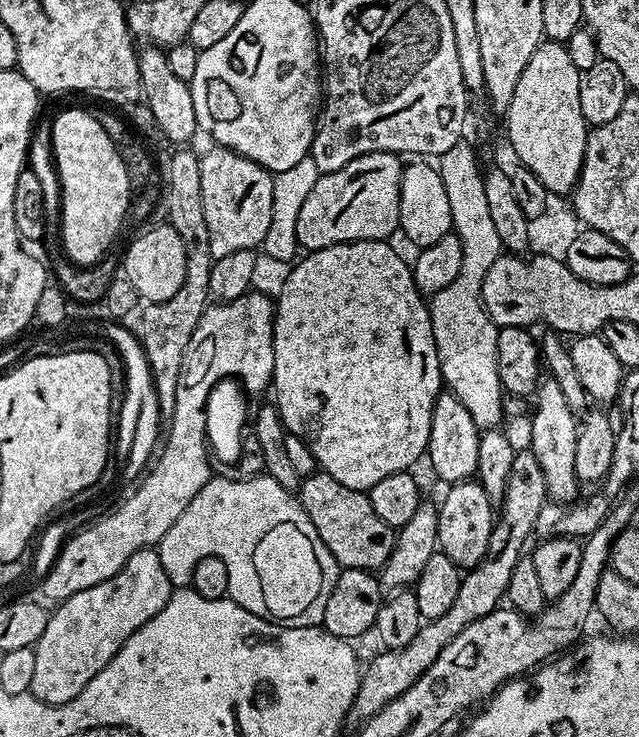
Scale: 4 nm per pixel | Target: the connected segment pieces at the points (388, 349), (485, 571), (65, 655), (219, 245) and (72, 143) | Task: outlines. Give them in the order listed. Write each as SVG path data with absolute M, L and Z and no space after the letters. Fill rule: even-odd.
M355 240L349 244L335 244L329 248L309 251L305 256L308 256L305 260L297 259L291 265L285 285L282 286L280 295L274 300L272 318L274 370L271 382L274 392L276 388L274 403L280 411L285 429L302 442L306 442L310 454L314 454L317 465L326 474L330 474L330 478L342 482L342 486L350 486L359 492L367 492L374 486L374 482L379 482L381 478L386 478L390 474L407 472L414 458L428 451L434 402L442 391L438 350L432 329L432 314L425 297L421 296L416 289L411 267L403 263L383 240Z
M530 450L517 451L514 466L510 466L510 478L506 478L506 494L495 513L495 524L485 556L477 565L461 575L458 598L454 598L450 610L446 610L442 618L421 623L418 634L414 634L414 638L406 642L406 646L380 650L369 664L363 665L358 694L354 694L350 713L353 721L368 720L374 714L378 714L378 710L394 702L398 694L410 690L410 686L414 686L414 682L418 682L418 678L422 678L422 674L426 674L426 670L434 666L444 647L454 638L458 638L458 634L462 634L462 630L466 630L470 622L501 607L502 601L507 597L514 566L525 555L524 543L533 535L534 522L548 499L546 480L543 478L538 458Z
M155 547L143 548L133 554L106 582L90 586L90 590L78 590L66 602L55 605L54 611L42 630L42 638L35 644L34 678L30 682L30 694L43 704L65 704L80 691L122 650L126 638L134 634L172 597L174 585L162 570L162 558Z
M212 146L208 153L200 156L200 173L202 210L206 230L210 230L212 257L234 254L234 250L259 249L270 227L273 173L258 166L258 162L219 146Z
M68 108L56 121L51 121L52 154L60 178L60 235L64 237L64 251L73 264L92 266L104 256L112 239L126 224L128 202L131 200L130 182L126 178L126 166L114 146L114 142L102 130L95 115L80 108Z

